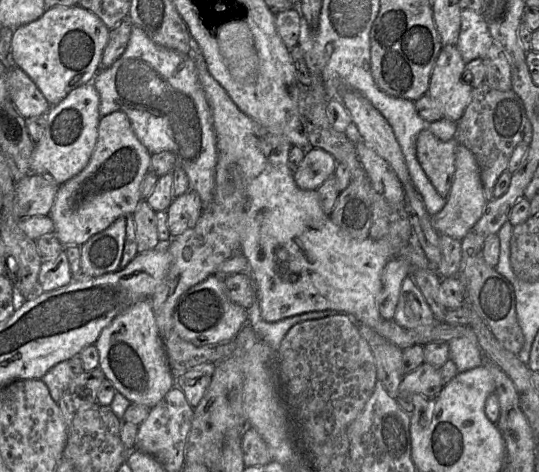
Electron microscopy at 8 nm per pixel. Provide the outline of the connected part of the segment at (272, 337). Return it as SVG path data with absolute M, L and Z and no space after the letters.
M257 300L250 307L248 312L248 323L256 332L257 339L267 343L275 352L278 349L282 339L295 324L340 313L335 310L312 311L291 316L277 322L267 323L264 322L260 316L259 302Z

